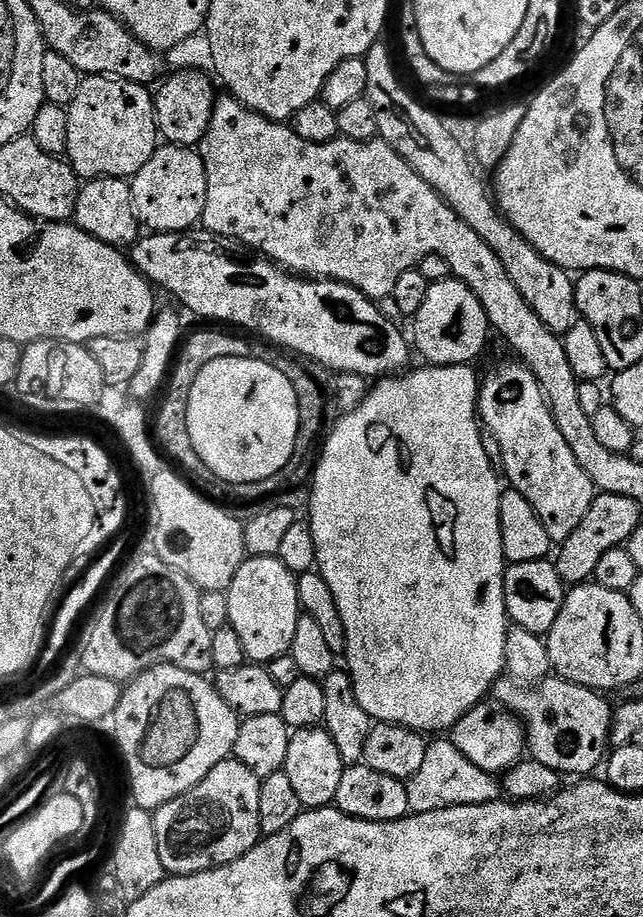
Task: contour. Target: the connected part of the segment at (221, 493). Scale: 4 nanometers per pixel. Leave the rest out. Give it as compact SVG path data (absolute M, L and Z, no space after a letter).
M220 331L224 332L196 332L189 340L187 337L181 343L178 355L175 357L170 369L170 379L166 384L166 391L168 390L168 393L165 394L164 401L161 402L160 409L156 412L154 440L158 445L159 451L167 459L169 456L177 464L177 466L175 465L177 469L185 468L185 470L180 470L187 473L198 485L199 491L213 501L228 502L224 500L233 500L232 504L236 506L243 505L245 502L264 502L267 501L267 496L271 496L271 498L275 497L289 487L288 476L292 476L292 472L281 470L284 476L274 474L271 480L263 480L262 482L254 482L253 484L231 484L225 480L220 480L210 470L210 466L206 466L206 462L202 462L202 458L198 458L198 450L194 450L194 446L190 442L190 430L186 427L186 406L190 398L190 386L194 386L194 378L198 378L202 366L210 366L210 362L214 362L218 358L226 358L227 356L264 358L269 355L267 353L269 348L267 343L256 342L260 344L251 344L250 341L243 340L240 336L231 336L228 333L231 331Z

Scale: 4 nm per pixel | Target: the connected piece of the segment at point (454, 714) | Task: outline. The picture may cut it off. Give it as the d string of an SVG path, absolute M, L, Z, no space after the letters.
M446 364L443 366L423 366L417 372L405 371L403 374L393 374L377 379L369 387L368 394L364 401L357 408L346 414L337 422L335 428L327 433L328 441L324 444L324 453L320 456L320 465L314 468L314 475L311 477L311 505L310 523L314 534L314 546L316 547L316 568L326 578L326 586L330 586L330 594L334 594L334 602L338 602L338 614L342 614L342 622L346 630L346 671L354 682L354 694L358 694L358 706L370 714L373 721L381 724L397 724L403 728L413 728L415 732L429 734L444 734L454 727L462 717L472 708L481 707L485 703L484 695L495 689L497 680L505 675L506 665L506 634L510 627L508 611L506 610L506 598L504 597L504 569L506 561L502 550L502 534L500 533L500 494L496 473L498 469L486 458L486 446L484 445L485 433L482 431L481 421L478 419L478 405L480 402L481 377L476 377L475 367L466 364Z

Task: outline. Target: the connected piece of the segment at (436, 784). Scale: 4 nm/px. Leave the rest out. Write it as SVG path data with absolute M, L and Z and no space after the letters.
M436 738L431 741L426 750L426 759L423 760L418 774L414 774L408 781L408 811L415 814L442 810L450 806L478 806L486 802L501 799L502 784L493 773L478 770L458 746L454 746L451 739Z

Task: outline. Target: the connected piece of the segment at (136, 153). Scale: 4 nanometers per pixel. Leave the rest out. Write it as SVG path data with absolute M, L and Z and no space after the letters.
M89 76L81 79L79 94L67 105L70 135L66 137L66 159L81 181L97 180L103 176L113 176L119 180L131 178L138 174L138 170L142 170L142 166L146 166L146 162L150 162L158 147L158 129L154 96L148 91L145 85L132 84L128 80L118 80L110 76Z

